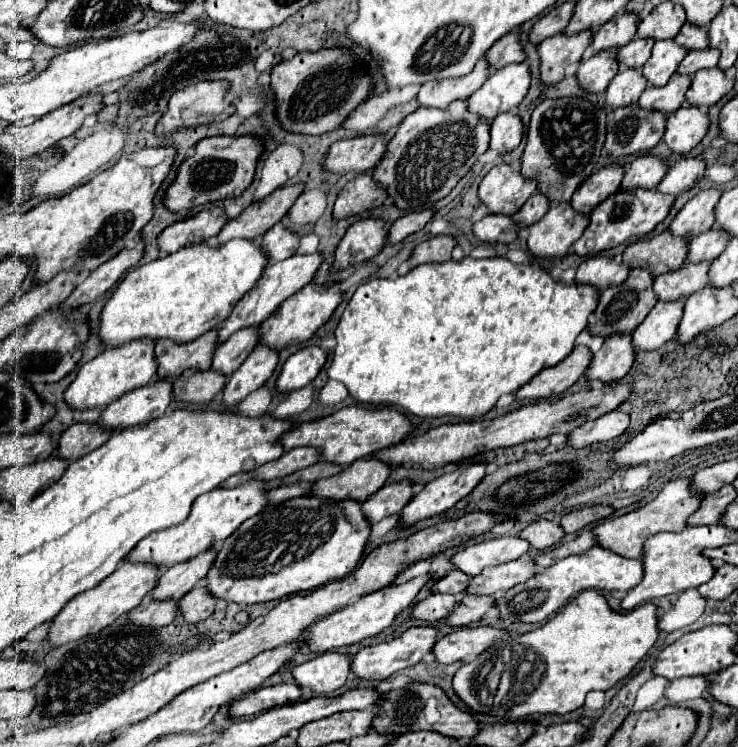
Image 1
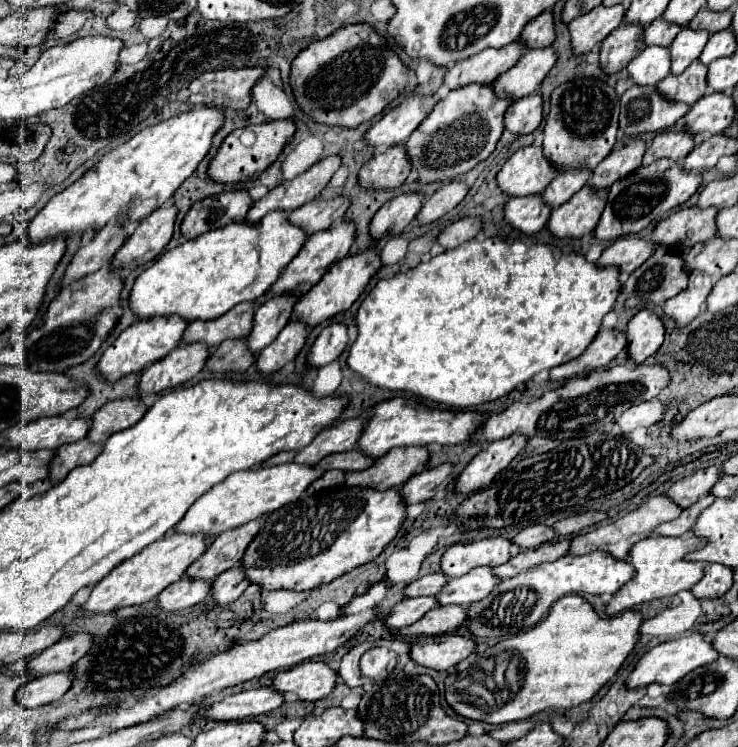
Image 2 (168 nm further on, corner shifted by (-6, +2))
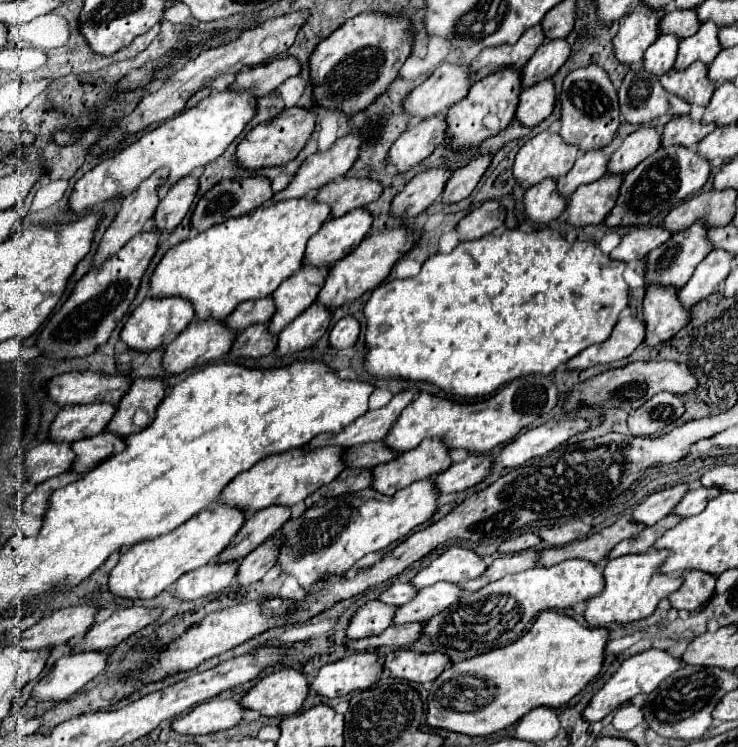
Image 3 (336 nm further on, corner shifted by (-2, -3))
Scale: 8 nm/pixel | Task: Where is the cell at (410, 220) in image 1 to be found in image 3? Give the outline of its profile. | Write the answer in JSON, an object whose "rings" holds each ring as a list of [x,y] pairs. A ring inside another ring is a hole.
{"rings":[[[486,153],[486,155],[480,155],[480,157],[472,159],[468,165],[456,169],[452,179],[444,187],[442,203],[458,203],[458,201],[466,199],[474,191],[474,187],[478,185],[480,177],[488,169],[490,161],[492,161],[492,155]]]}

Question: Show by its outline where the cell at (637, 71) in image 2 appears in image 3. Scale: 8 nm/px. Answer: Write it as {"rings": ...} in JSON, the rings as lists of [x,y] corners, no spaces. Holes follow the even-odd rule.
{"rings":[[[660,35],[644,53],[644,67],[654,75],[664,75],[674,67],[678,55],[678,35]]]}

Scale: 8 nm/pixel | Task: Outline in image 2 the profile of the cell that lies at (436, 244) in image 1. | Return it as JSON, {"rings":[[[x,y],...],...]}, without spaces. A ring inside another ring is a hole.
{"rings":[[[462,218],[452,222],[450,226],[446,226],[440,236],[438,236],[438,244],[442,248],[458,248],[460,244],[472,240],[478,236],[478,232],[482,230],[482,222],[476,218]]]}

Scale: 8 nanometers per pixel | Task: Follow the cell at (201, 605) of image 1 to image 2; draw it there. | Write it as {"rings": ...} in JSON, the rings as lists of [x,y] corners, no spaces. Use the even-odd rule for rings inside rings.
{"rings":[[[236,566],[214,578],[210,596],[218,606],[228,606],[244,592],[246,586],[248,582],[244,582],[244,574],[240,574],[240,566]]]}

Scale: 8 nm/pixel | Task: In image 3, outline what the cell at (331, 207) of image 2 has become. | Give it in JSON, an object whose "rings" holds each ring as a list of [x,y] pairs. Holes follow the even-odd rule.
{"rings":[[[340,177],[332,183],[326,183],[320,193],[318,201],[332,203],[332,217],[340,217],[356,207],[366,207],[368,203],[376,201],[382,195],[382,183],[370,177],[356,179],[356,177]]]}

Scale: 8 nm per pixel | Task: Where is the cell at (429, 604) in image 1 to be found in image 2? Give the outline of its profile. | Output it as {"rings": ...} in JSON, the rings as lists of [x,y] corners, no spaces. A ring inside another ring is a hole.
{"rings":[[[426,596],[426,598],[406,598],[400,604],[394,606],[390,618],[386,620],[386,624],[390,628],[404,628],[410,626],[414,622],[418,622],[428,610],[436,608],[438,600],[434,596]]]}

